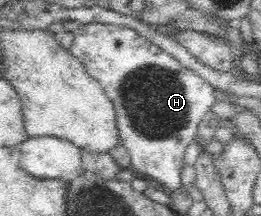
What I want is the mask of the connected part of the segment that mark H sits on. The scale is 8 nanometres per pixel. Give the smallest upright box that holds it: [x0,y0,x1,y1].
[71,21,216,193]

